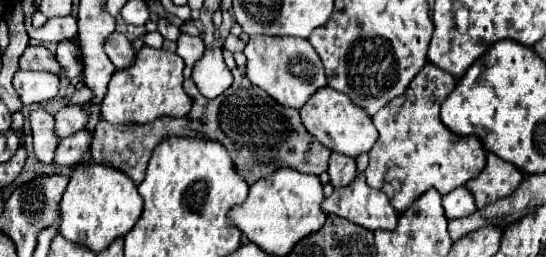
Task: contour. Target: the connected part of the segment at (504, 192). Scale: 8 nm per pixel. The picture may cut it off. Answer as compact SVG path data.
M488 153L488 163L486 163L484 171L474 181L468 181L466 189L470 189L476 207L482 209L482 207L514 193L514 189L520 185L522 179L524 179L522 173L518 173L518 169L514 169L514 165Z

